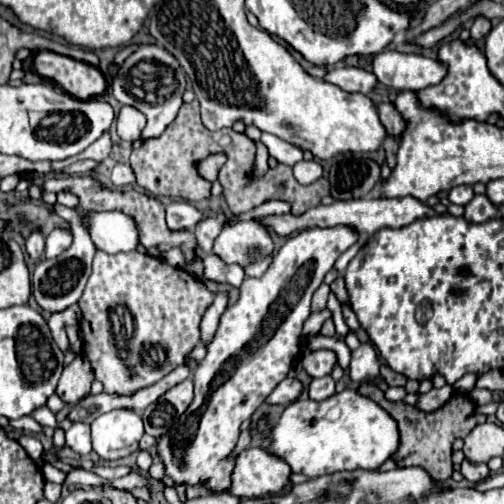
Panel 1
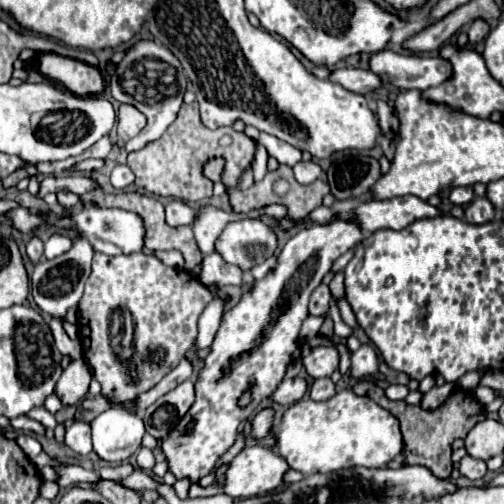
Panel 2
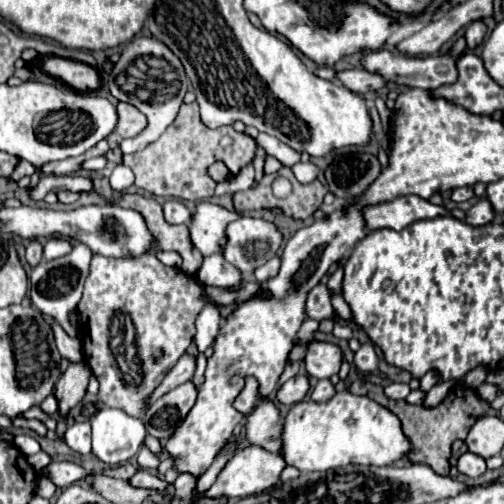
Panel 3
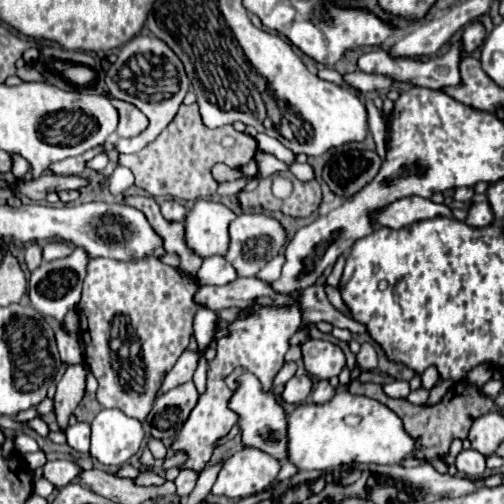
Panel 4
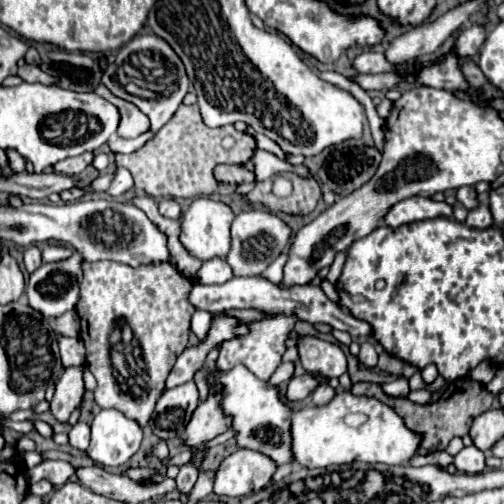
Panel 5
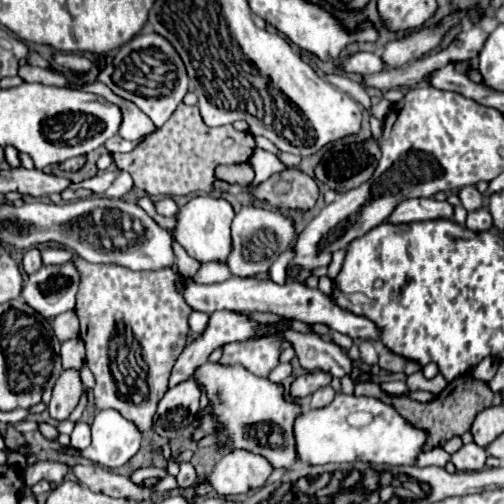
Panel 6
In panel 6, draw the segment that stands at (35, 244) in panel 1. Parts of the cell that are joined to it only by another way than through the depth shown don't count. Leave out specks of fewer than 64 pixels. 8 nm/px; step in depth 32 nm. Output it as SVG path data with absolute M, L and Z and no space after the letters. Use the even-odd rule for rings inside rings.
M30 248L30 250L26 250L26 252L24 252L24 260L22 260L22 264L24 264L24 270L26 270L28 274L36 272L36 270L42 266L40 250L38 250L38 248Z

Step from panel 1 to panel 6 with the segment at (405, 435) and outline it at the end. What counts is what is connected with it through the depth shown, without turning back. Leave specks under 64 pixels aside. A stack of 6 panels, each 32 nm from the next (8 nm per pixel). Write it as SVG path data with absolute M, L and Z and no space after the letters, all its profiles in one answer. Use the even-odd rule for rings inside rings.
M460 376L456 380L452 380L432 402L426 402L426 404L420 404L420 402L414 402L410 400L408 396L390 396L386 392L382 392L382 388L374 382L358 382L354 386L354 394L356 396L372 396L372 398L378 398L382 400L384 404L390 404L396 408L396 412L408 420L412 426L424 430L428 436L426 436L426 442L424 442L424 452L436 448L436 446L444 446L452 436L462 436L470 430L474 418L492 406L492 390L488 388L486 382L480 382L480 380L474 380L472 376Z

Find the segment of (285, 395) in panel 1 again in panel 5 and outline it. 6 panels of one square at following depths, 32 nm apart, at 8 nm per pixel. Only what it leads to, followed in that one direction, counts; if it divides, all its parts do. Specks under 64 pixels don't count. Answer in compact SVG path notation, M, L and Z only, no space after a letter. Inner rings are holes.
M304 374L304 376L294 376L286 388L286 398L290 402L298 402L298 400L304 400L324 378L318 378L318 376L310 376L310 374Z

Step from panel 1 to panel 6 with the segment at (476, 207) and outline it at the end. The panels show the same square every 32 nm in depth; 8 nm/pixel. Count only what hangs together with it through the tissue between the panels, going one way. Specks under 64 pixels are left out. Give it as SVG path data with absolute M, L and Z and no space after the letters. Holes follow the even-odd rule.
M482 206L482 208L474 210L474 212L468 212L466 228L468 228L468 230L474 230L474 232L484 232L484 230L490 230L490 228L494 228L490 210L488 210L486 206Z

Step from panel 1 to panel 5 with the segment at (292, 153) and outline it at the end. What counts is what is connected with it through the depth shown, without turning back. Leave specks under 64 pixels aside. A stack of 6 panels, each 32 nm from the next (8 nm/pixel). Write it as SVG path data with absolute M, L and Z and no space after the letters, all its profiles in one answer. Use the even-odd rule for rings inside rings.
M256 134L254 138L256 138L256 142L258 142L258 148L260 148L260 150L272 152L272 154L276 154L276 156L278 156L278 158L282 158L282 160L288 156L288 152L284 152L284 150L282 150L274 140L272 140L272 138L268 138L268 136L264 136L264 134Z

